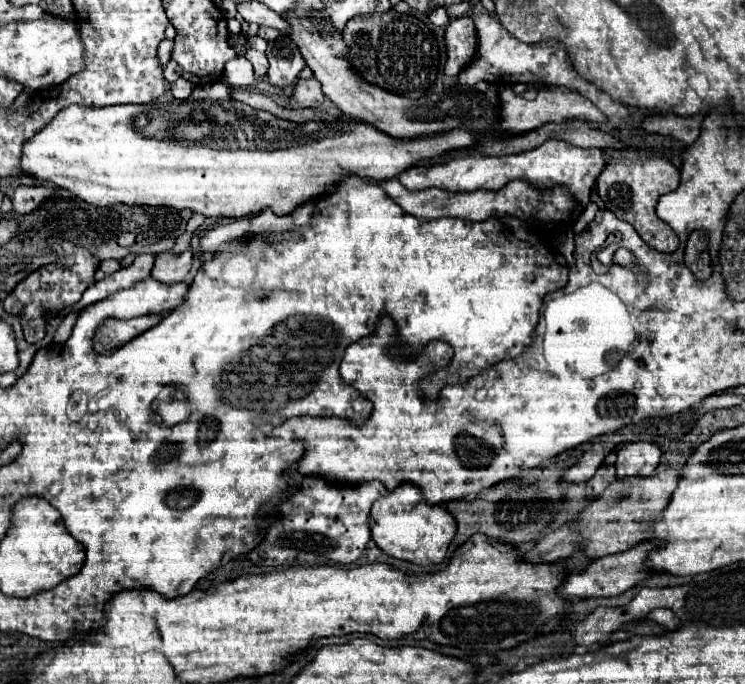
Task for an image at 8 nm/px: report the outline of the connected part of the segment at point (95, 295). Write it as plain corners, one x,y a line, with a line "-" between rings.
142,253
142,255
138,255
134,259
134,263
130,267
124,267
124,269
116,271
114,275
110,275
110,277
106,277
102,281
96,281
94,285
90,285
86,289
86,293
72,307
72,311
82,311
88,305
94,305
94,303
98,303
98,301
122,291
122,289
130,289
136,283
144,281
150,275
152,267
154,267
154,259
156,259
154,253

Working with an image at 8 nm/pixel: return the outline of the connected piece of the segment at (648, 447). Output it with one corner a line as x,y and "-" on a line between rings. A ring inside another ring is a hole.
638,441
624,445
618,451
616,461
616,477
648,477
654,475
656,467
660,463
660,449
656,443
650,441

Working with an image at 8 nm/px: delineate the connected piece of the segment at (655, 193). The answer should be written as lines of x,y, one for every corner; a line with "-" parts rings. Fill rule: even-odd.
662,157
648,159
610,159
604,171
596,181
596,191
604,201
604,207
610,209
618,219
634,225
638,235
654,249
662,253
672,253
678,247
678,237
668,223
656,215
658,197
676,189
680,183
680,171

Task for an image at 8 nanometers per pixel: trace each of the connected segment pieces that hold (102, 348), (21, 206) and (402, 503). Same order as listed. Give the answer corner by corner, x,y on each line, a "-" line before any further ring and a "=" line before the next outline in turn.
150,315
150,317
138,317
130,321
106,321
98,327
94,335
94,351
96,353
108,353
112,349
118,349
144,333
146,329
154,327
162,317
160,315
=
20,185
20,187
16,187
16,191
14,191
14,195
12,195
14,213
16,213
16,215
30,213
30,211
36,209
46,197
50,197
50,187
46,187
46,185
=
402,483
394,491
386,493
384,497
380,497
372,505
370,529
372,529
372,539
376,541
376,545
386,555
396,557
396,559
404,559
404,561
412,561
412,563
418,563
418,565
430,565
430,563
442,563
442,559
446,557
448,545
454,539
454,535
456,535
456,521
454,521
452,513
444,505
430,505
430,503
426,503
418,485

